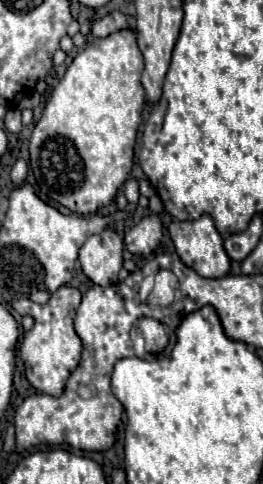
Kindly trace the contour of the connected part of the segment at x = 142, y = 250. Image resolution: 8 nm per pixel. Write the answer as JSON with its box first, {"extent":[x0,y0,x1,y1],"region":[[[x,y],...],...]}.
{"extent":[126,215,162,257],"region":[[[148,215],[126,233],[126,247],[132,255],[148,257],[154,253],[162,239],[162,221],[158,215]]]}

